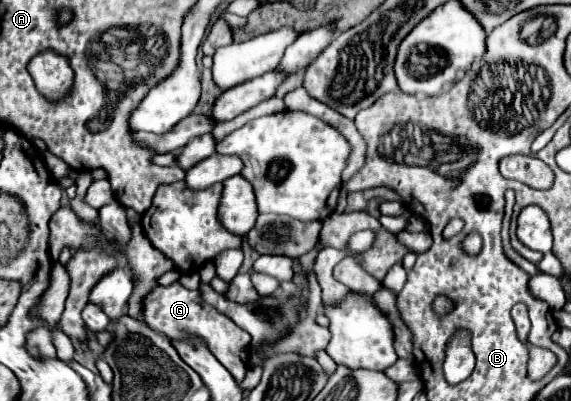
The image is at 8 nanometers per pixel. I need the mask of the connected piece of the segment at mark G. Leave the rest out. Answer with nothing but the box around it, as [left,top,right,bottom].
[144,282,250,382]

